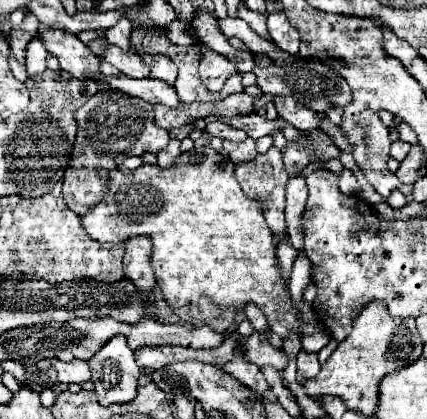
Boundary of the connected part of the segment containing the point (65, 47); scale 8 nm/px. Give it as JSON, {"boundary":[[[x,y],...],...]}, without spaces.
{"boundary":[[[44,24],[40,26],[38,36],[44,40],[46,50],[60,60],[60,68],[74,78],[86,80],[86,72],[100,72],[100,58],[92,54],[90,48],[78,40],[78,36]]]}

